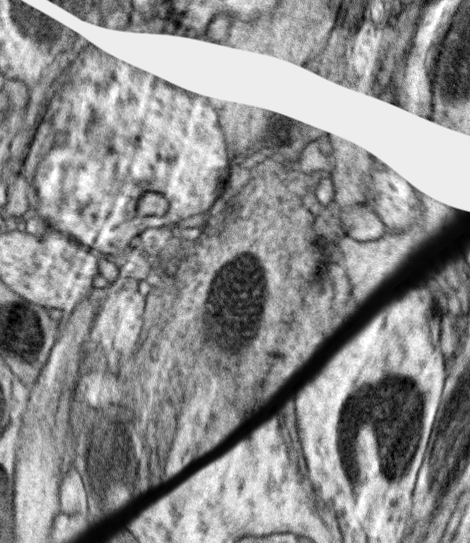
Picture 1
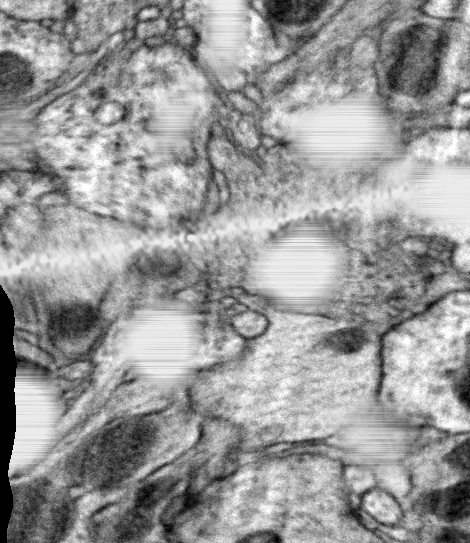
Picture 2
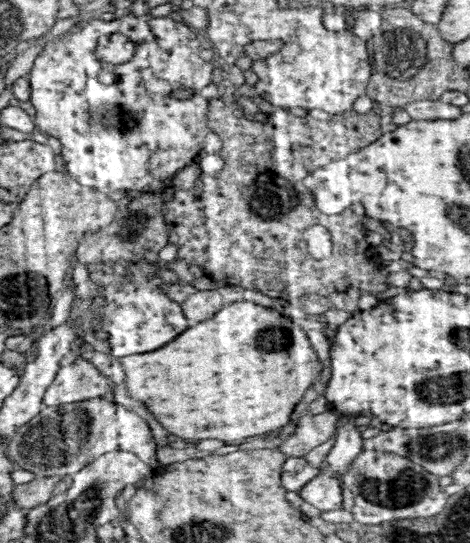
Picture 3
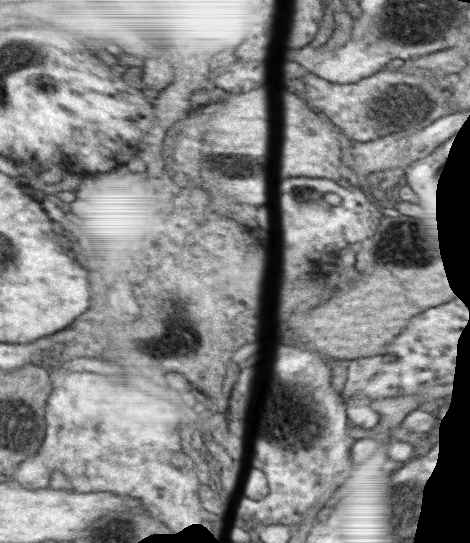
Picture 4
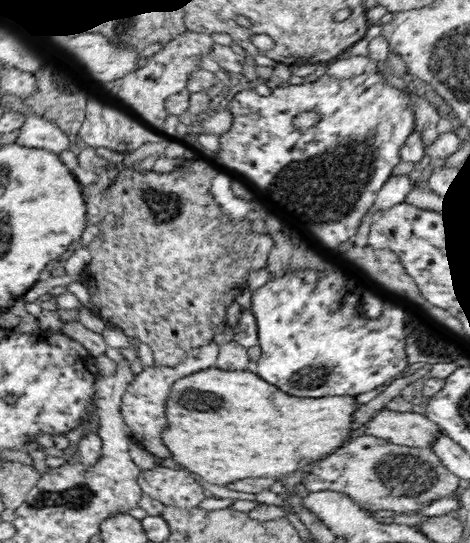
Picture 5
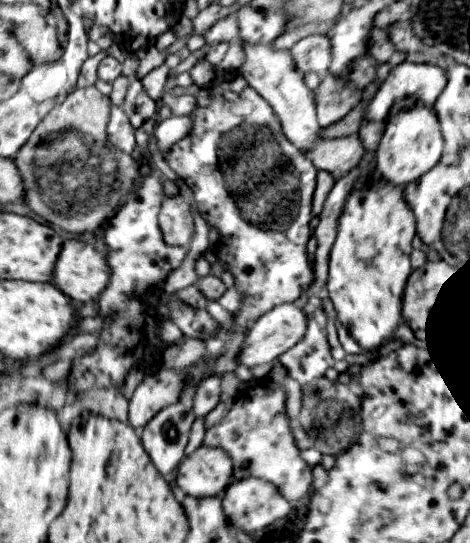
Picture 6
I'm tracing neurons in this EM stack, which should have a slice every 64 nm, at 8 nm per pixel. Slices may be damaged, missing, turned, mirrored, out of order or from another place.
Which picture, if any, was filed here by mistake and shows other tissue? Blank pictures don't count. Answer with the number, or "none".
6

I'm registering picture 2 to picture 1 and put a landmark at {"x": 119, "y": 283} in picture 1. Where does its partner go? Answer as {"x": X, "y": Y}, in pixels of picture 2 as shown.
{"x": 260, "y": 115}

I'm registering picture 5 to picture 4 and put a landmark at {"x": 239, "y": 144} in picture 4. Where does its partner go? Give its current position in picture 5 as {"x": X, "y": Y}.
{"x": 187, "y": 420}

